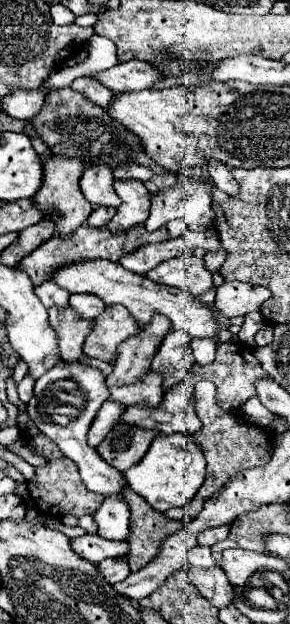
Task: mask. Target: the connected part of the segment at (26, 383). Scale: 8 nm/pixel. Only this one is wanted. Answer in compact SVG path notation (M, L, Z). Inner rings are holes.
M24 376L24 380L18 384L18 396L20 396L20 400L22 400L24 404L28 404L28 400L32 398L32 388L34 388L32 378Z

